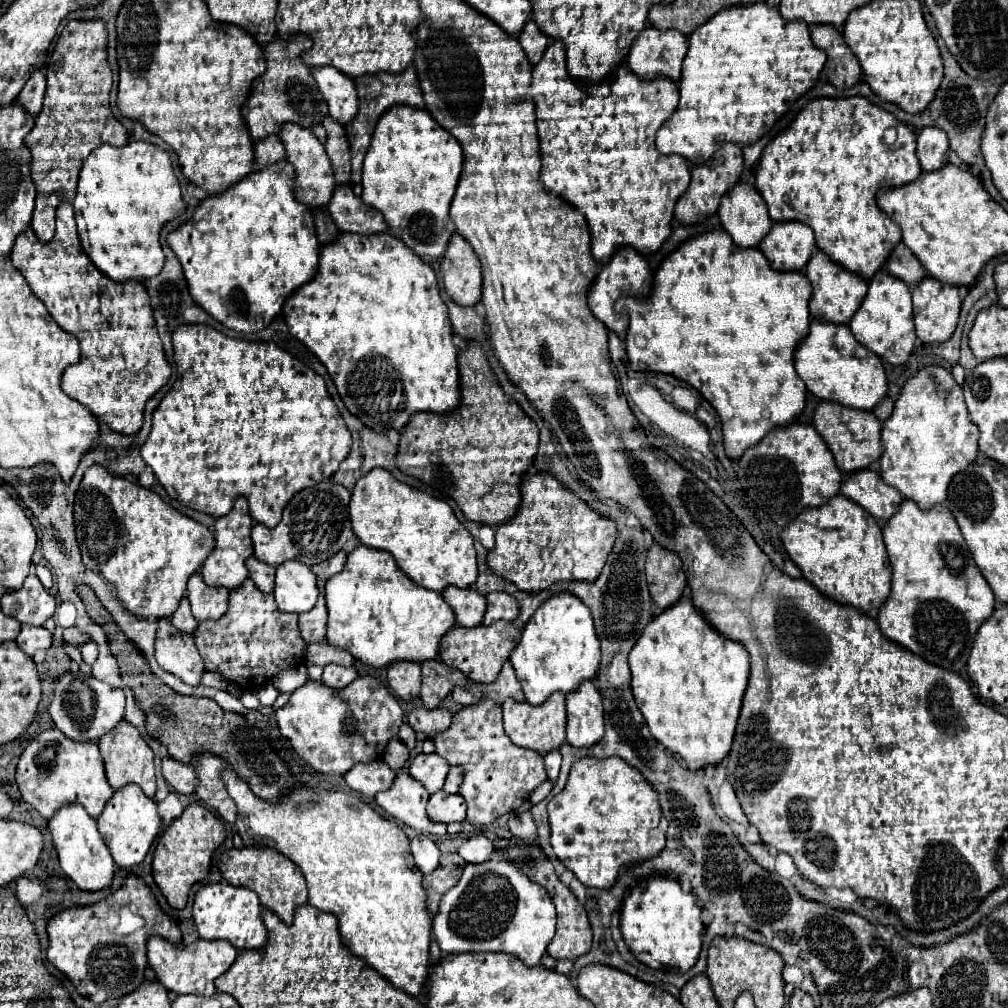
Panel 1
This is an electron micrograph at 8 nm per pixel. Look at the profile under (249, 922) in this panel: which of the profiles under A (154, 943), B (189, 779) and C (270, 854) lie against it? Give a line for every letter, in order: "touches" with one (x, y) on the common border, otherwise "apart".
A: touches (221, 939)
B: apart
C: touches (245, 887)

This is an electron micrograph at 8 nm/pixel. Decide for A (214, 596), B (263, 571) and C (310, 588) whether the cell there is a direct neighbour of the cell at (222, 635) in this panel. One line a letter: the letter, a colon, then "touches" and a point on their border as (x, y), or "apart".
A: touches (222, 613)
B: touches (257, 586)
C: touches (278, 607)

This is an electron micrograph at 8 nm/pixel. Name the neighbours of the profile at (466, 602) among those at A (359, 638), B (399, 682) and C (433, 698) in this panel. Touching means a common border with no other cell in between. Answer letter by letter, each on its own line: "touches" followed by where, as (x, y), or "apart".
A: touches (450, 606)
B: apart
C: apart

